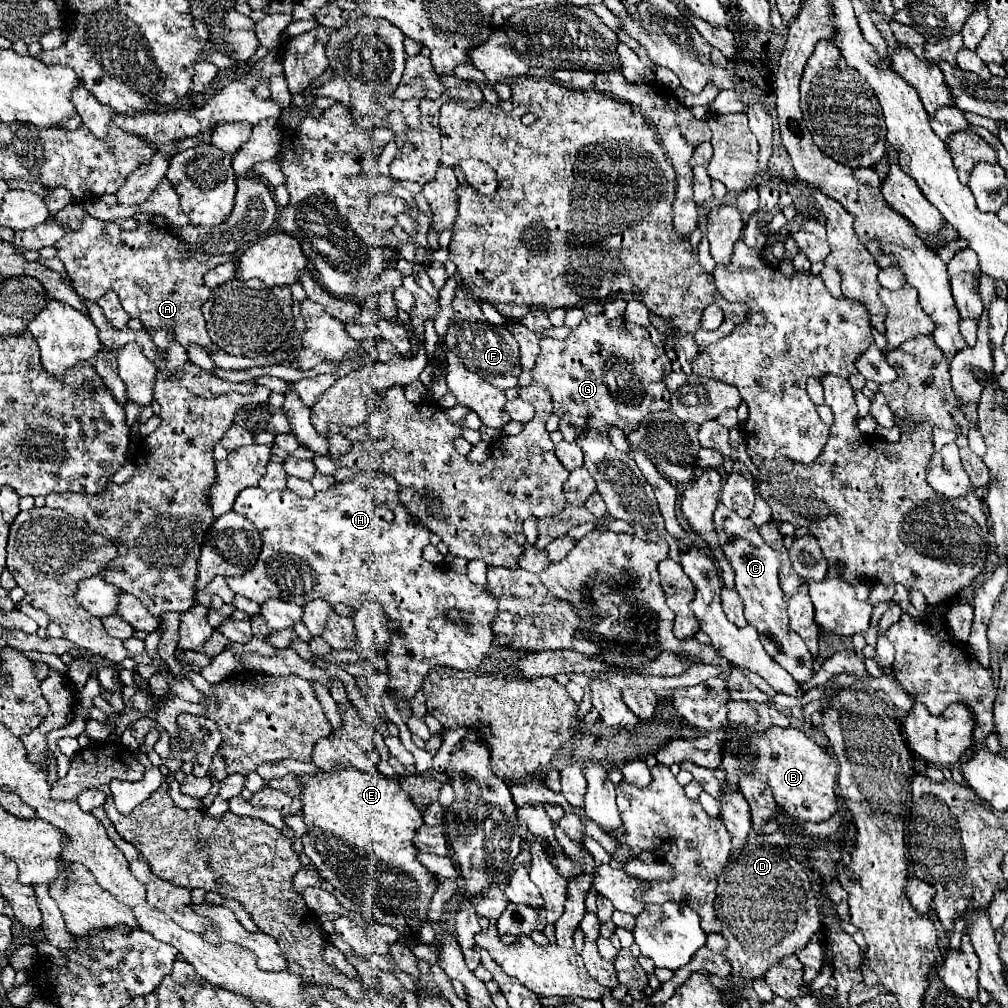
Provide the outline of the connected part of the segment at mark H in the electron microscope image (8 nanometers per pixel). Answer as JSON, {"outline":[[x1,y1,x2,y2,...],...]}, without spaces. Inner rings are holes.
{"outline":[[373,472,373,474,359,474,355,478,349,478,347,482,339,482,335,486,331,486,329,490,323,490,323,492,317,492,313,498,301,498,297,494,293,494,291,490,273,490,273,492,267,492,263,488,245,488,235,504,233,504,233,512,245,516,247,520,253,520,253,524,257,524,259,532,261,532,261,556,257,560,257,564,253,566,251,572,243,574,243,576,233,576,233,578,227,578,229,582,229,588,239,594,239,596,245,596,257,604,265,604,265,600,269,598,279,598,279,600,285,600,285,602,291,602,291,604,297,604,297,606,305,606,307,602,311,600,325,600,329,604,337,604,337,602,343,602,345,606,349,608,359,608,361,604,365,602,379,602,385,616,389,616,389,620,393,620,393,628,397,628,397,640,393,640,393,644,389,644,389,652,385,652,385,658,387,658,387,664,389,664,389,684,387,684,387,696,389,700,399,708,405,708,409,706,407,702,413,700,413,696,417,694,417,690,423,686,423,678,427,676,427,672,433,668,433,666,449,666,449,668,457,668,457,670,475,670,485,654,489,652,489,646,491,646,491,630,489,630,489,624,493,622,493,618,497,616,497,604,493,602,493,596,483,588,483,586,477,586,473,584,465,574,461,572,455,572,453,568,447,568,447,566,439,566,439,564,431,564,423,558,423,548,429,544,429,528,425,528,423,524,417,524,417,520,413,520,413,516,409,516,409,512,405,512,405,506,401,504,399,500,399,484,383,474,383,472],[449,608,457,608,461,612,467,612,467,618,475,624,481,622,481,626,473,626,471,632,467,632,469,628,461,630,457,626,449,626,445,624,443,620,443,612,449,610]]}

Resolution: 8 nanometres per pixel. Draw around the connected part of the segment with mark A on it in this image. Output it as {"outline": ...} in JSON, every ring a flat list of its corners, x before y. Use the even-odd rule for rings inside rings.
{"outline":[[85,214,81,228,69,232,55,248,81,298,95,302,105,292,113,290,123,310,131,318,141,320,145,330,171,330,175,340,185,348,197,344,209,354,219,350,209,338,201,314,201,304,211,294,203,278,211,268,235,256,209,256,197,250,183,250,185,244,181,244,175,232,157,228,153,222,139,224,137,230,121,230,113,222,97,220,89,214]]}

